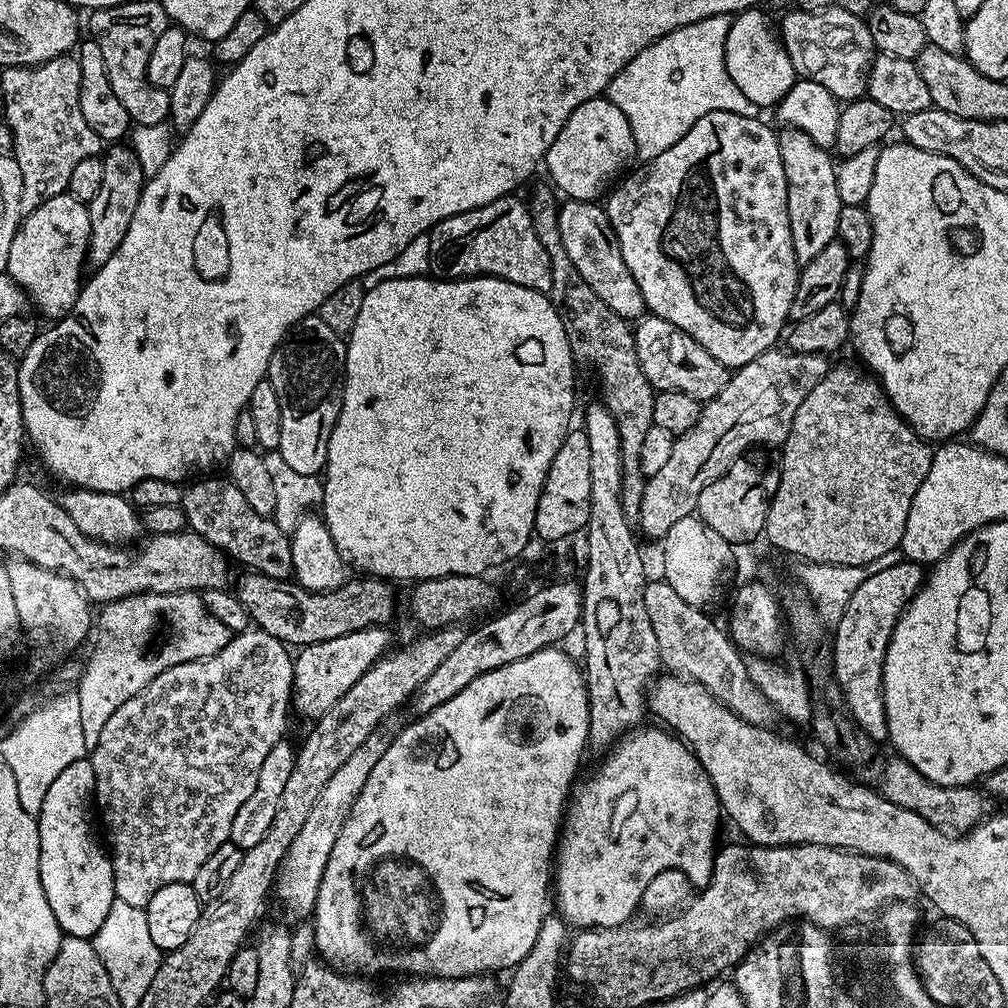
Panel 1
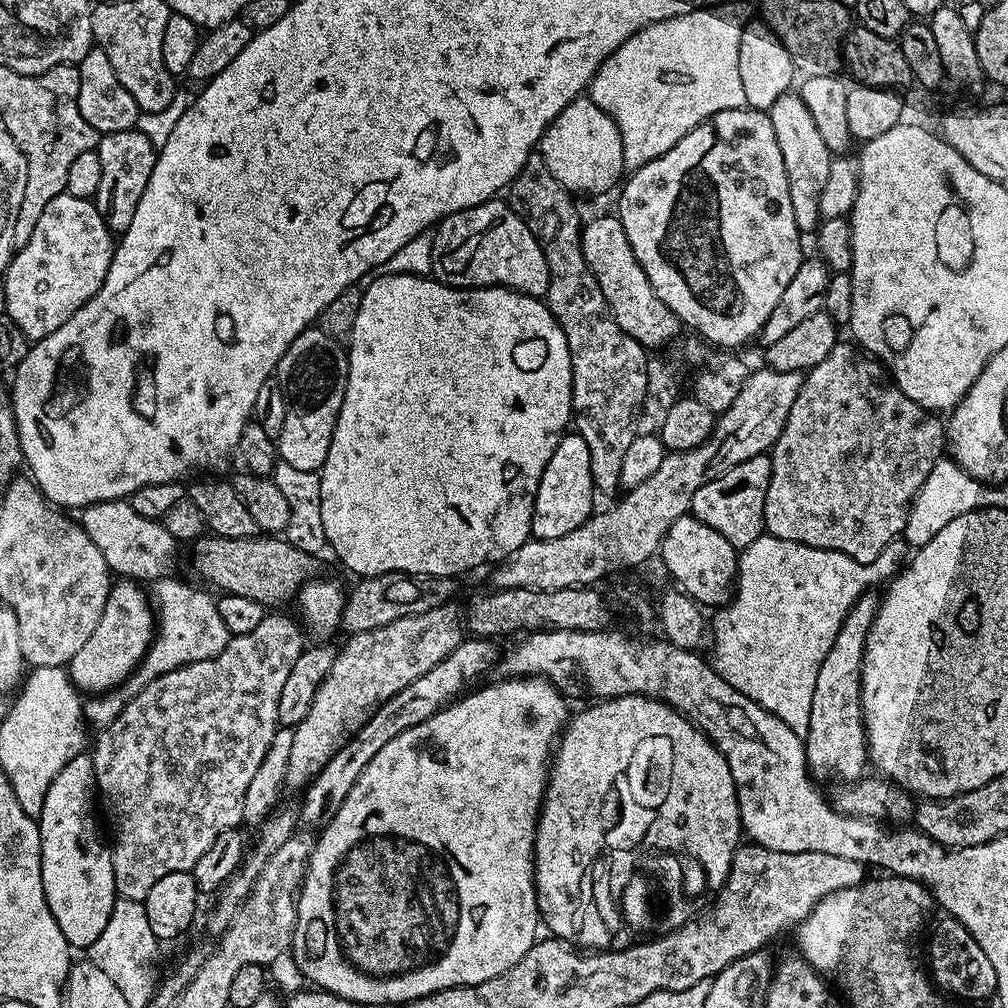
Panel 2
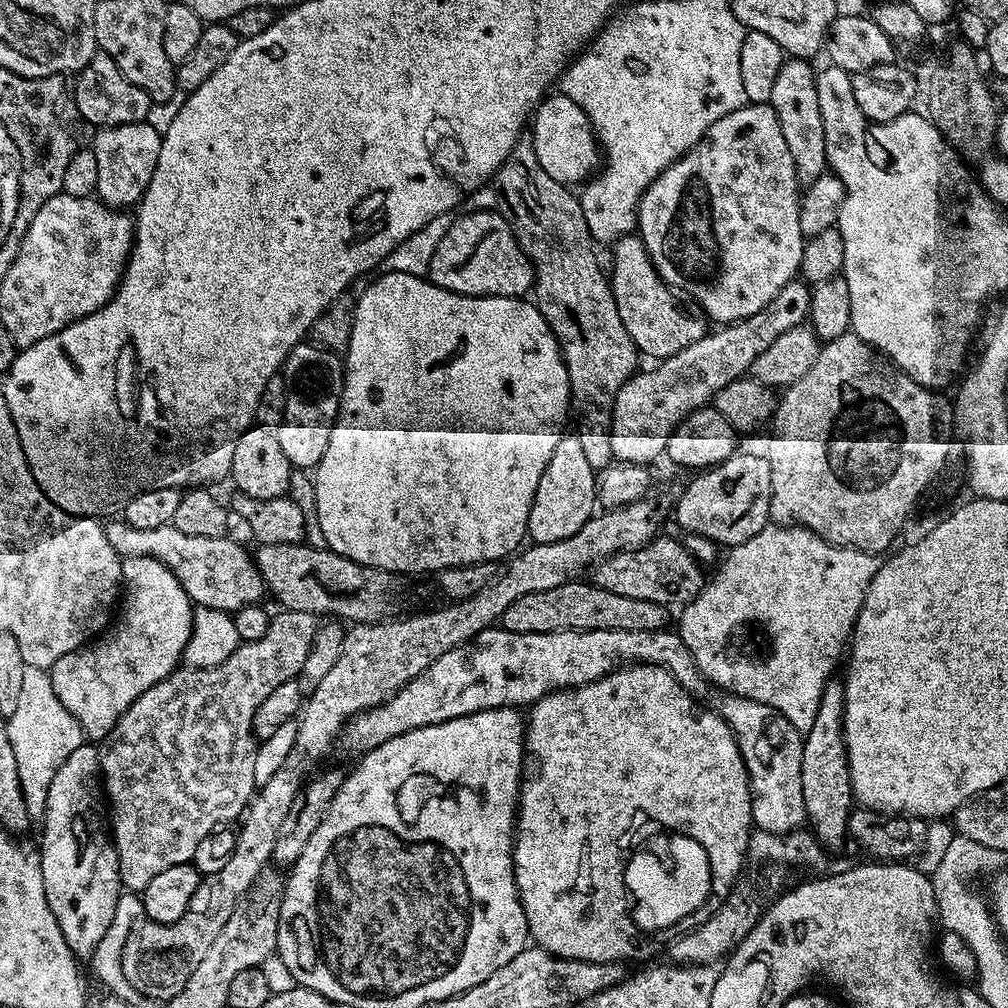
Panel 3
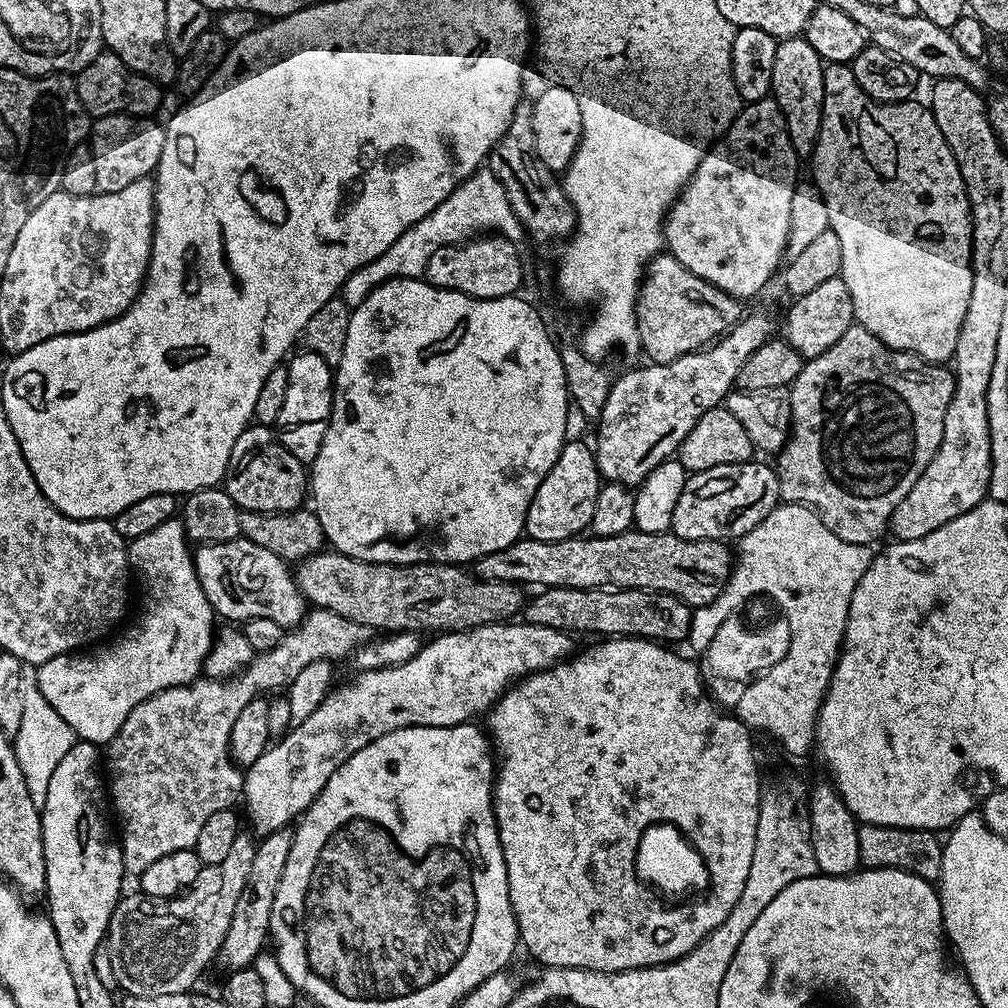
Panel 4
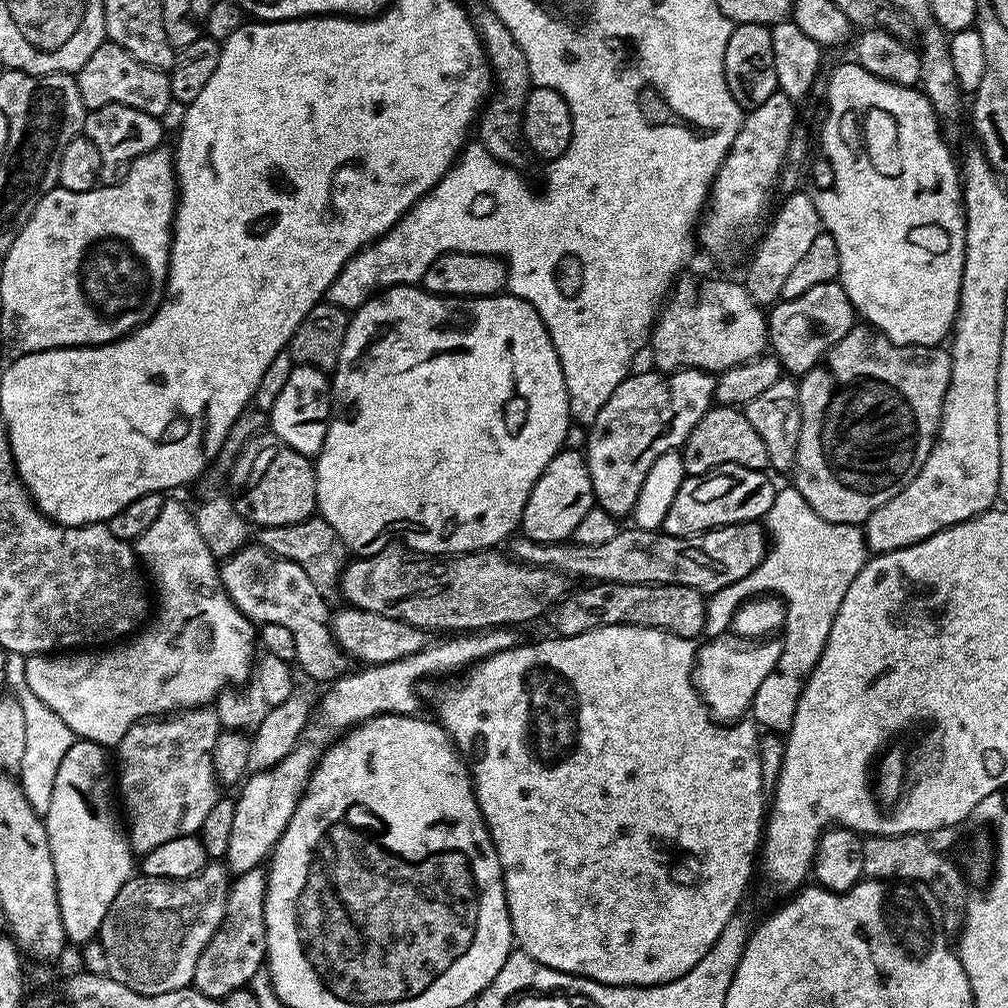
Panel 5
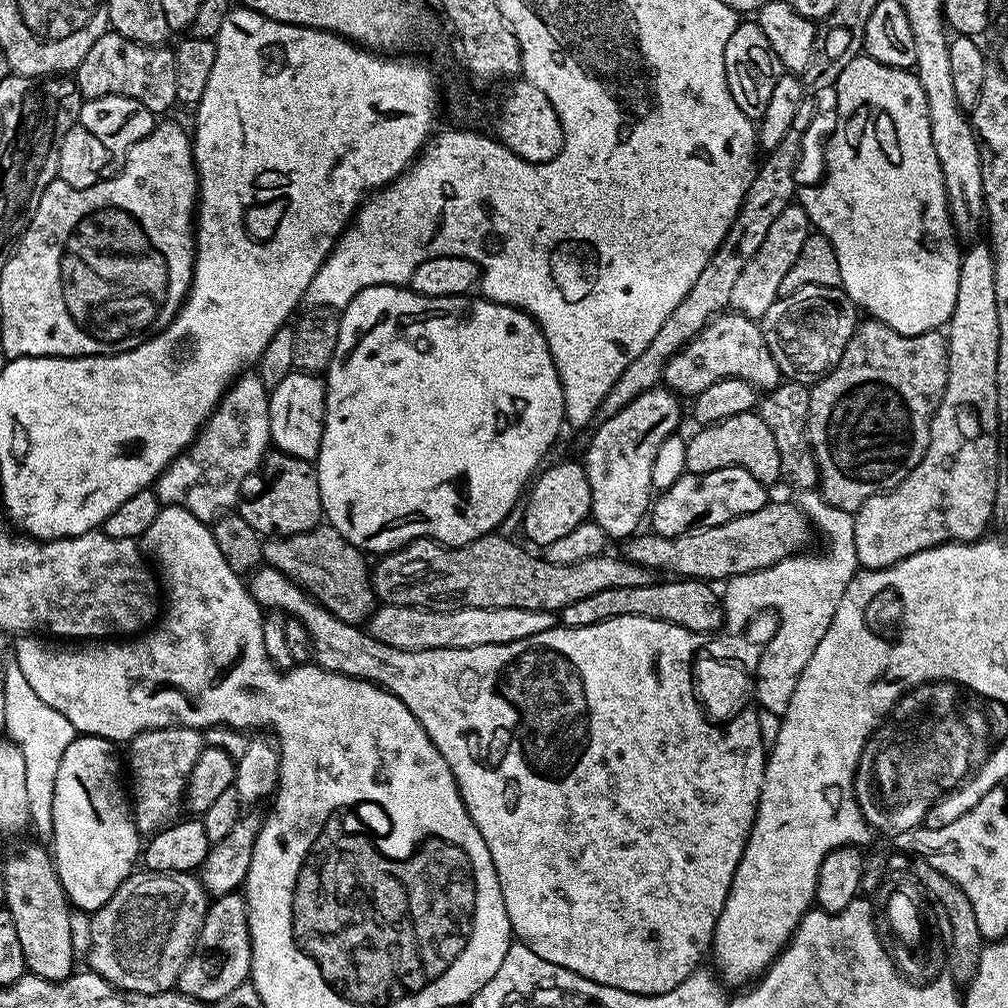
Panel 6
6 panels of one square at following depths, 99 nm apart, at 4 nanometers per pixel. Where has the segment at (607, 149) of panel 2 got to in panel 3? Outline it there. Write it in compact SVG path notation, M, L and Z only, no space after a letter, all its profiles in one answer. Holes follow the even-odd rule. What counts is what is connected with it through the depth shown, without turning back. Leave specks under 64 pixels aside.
M563 94L545 95L536 105L530 120L530 135L538 162L554 182L580 186L601 167L602 149L588 115L570 97Z

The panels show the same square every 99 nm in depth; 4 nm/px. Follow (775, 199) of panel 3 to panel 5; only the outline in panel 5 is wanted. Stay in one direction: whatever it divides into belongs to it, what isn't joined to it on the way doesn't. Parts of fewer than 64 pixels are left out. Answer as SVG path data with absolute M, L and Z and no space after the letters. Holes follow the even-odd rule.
M777 90L745 115L738 138L730 146L712 183L707 205L698 221L698 244L716 256L732 256L744 242L743 236L759 222L768 208L772 188L777 187L786 158L791 132L797 127L797 105Z

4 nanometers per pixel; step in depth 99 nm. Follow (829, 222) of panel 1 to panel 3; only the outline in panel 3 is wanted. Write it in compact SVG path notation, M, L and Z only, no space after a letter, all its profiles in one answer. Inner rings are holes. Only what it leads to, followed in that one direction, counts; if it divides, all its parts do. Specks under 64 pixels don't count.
M788 58L774 78L774 90L770 101L772 109L778 114L778 126L786 138L790 158L794 158L796 180L801 186L814 182L823 172L829 171L826 158L826 130L822 126L822 106L818 106L817 69L811 68L804 58Z

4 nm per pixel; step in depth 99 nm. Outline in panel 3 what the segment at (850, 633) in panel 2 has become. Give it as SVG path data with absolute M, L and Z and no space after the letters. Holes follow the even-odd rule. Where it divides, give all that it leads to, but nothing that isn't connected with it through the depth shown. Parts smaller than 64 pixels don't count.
M833 678L822 690L822 702L818 702L818 715L810 730L803 733L802 746L802 802L807 827L816 840L829 853L835 854L849 839L848 819L854 807L848 755L844 745L844 686Z

